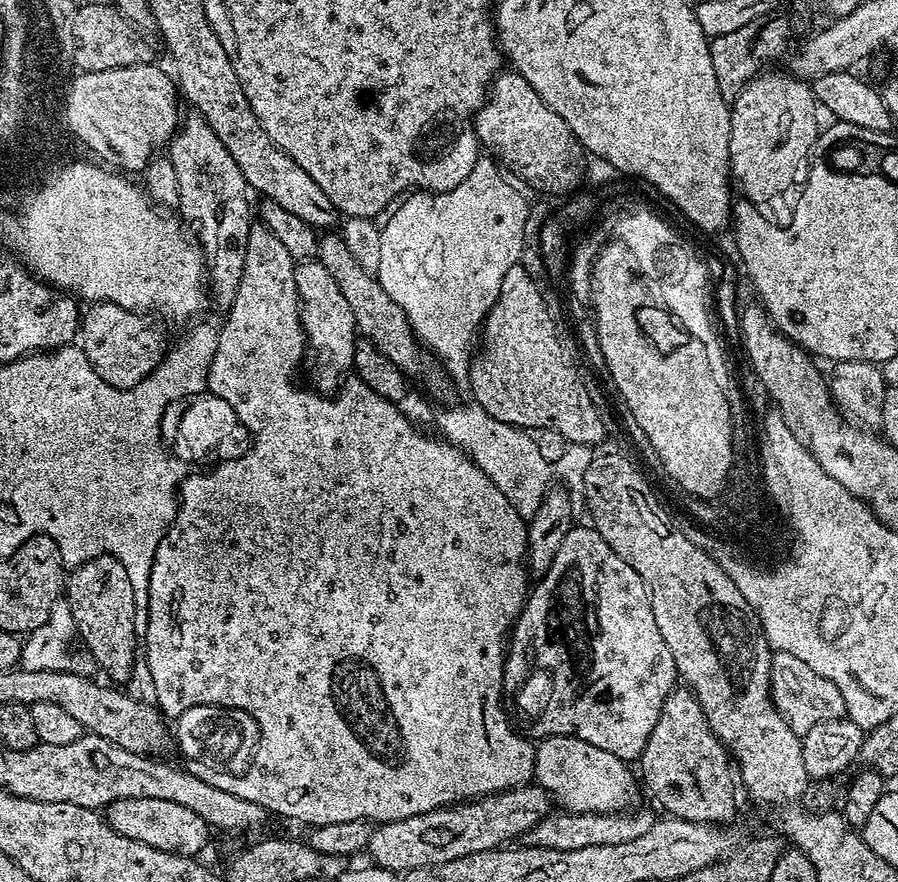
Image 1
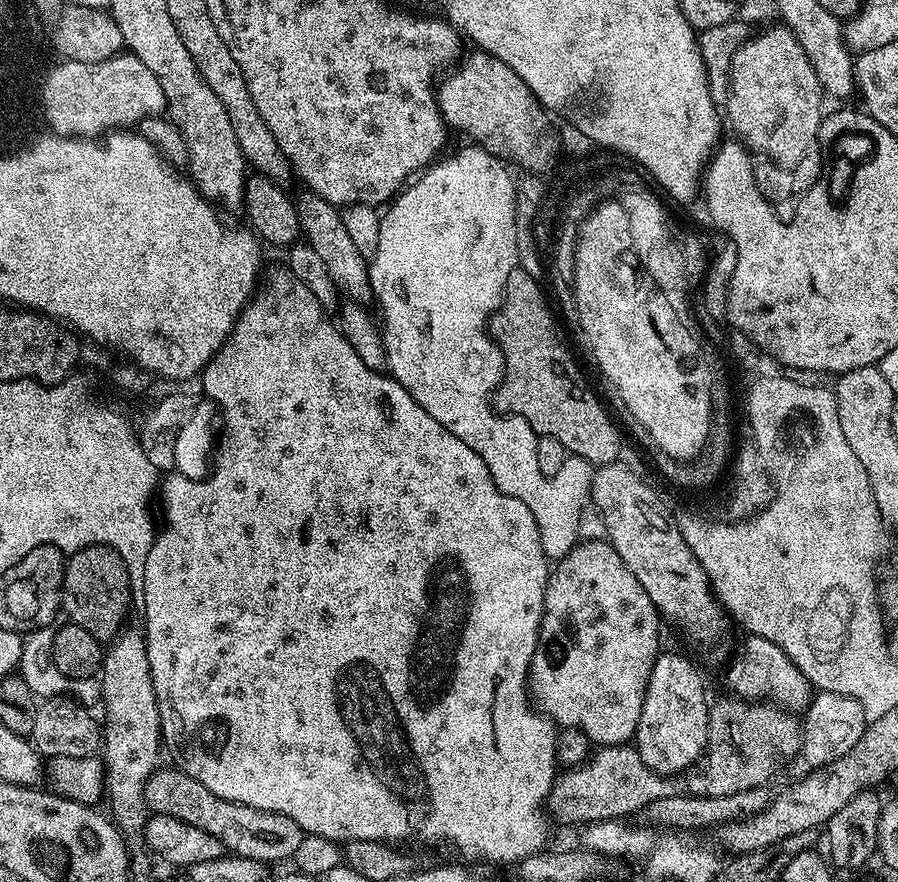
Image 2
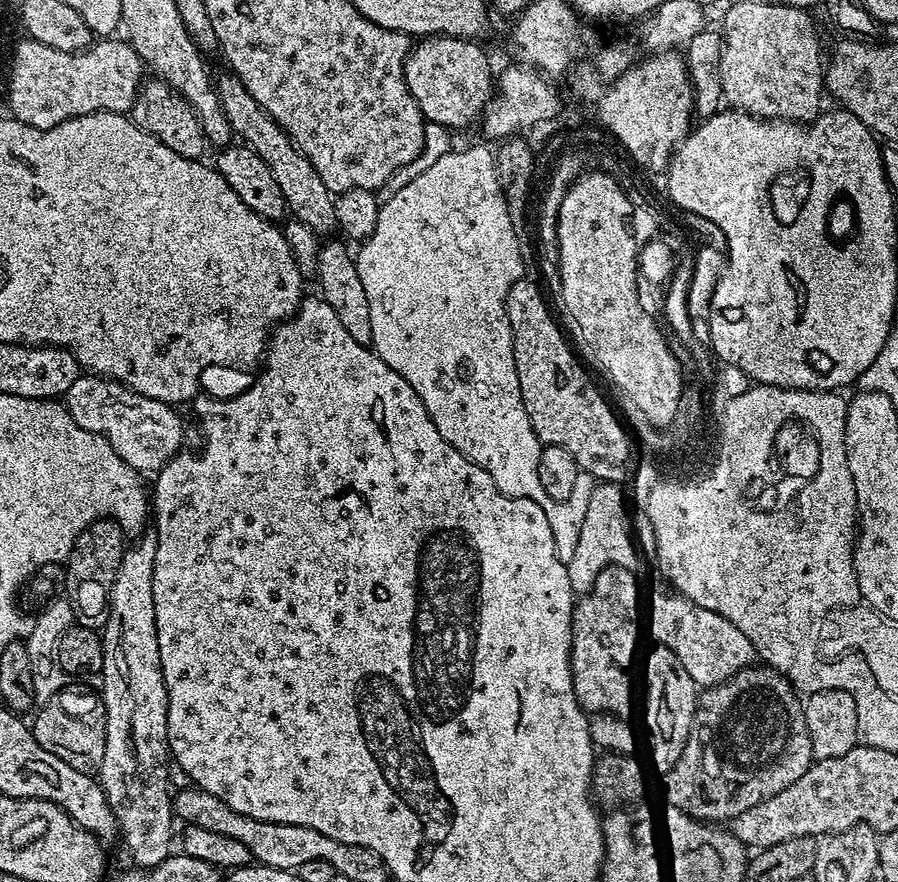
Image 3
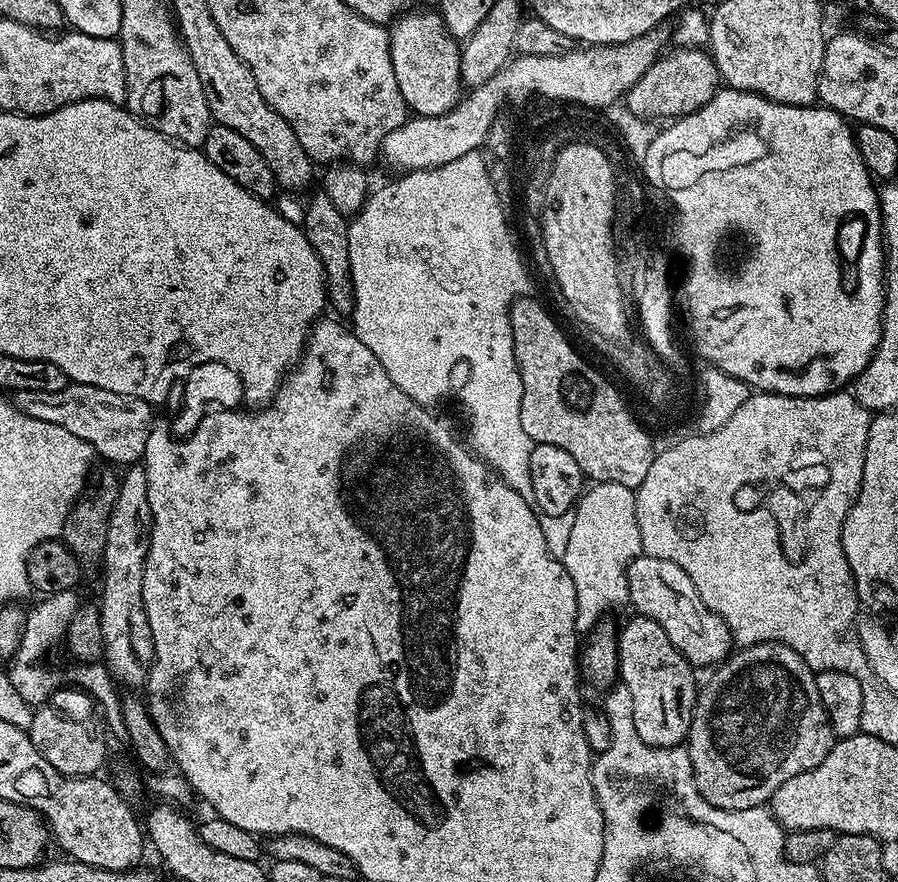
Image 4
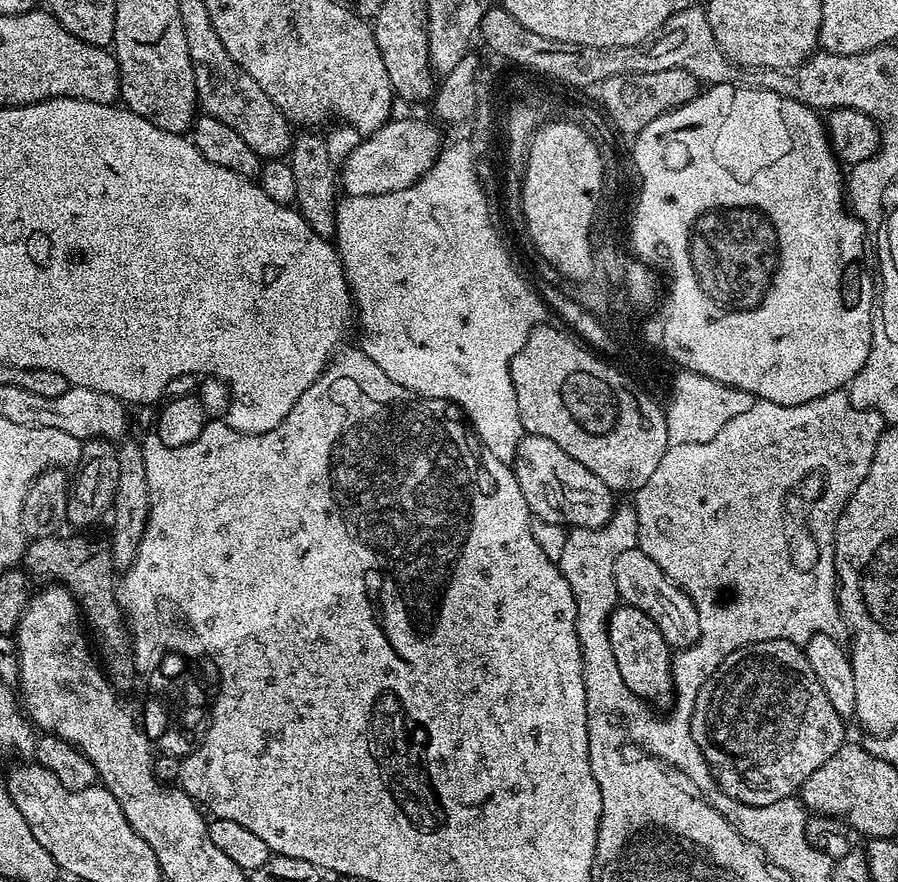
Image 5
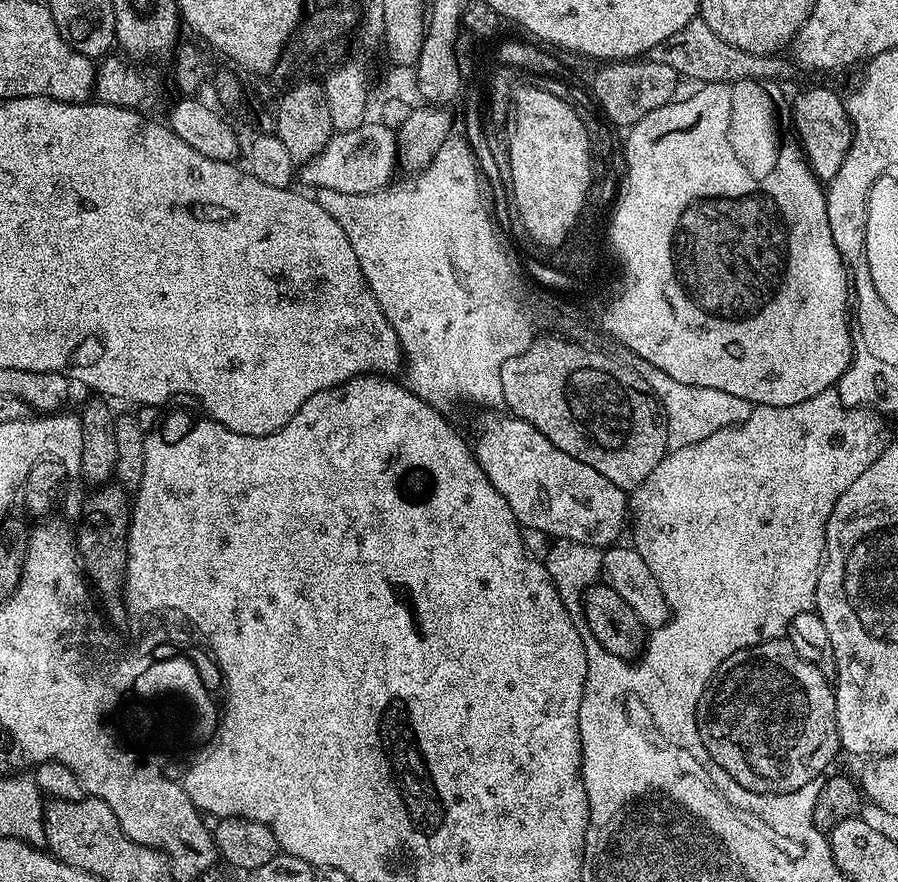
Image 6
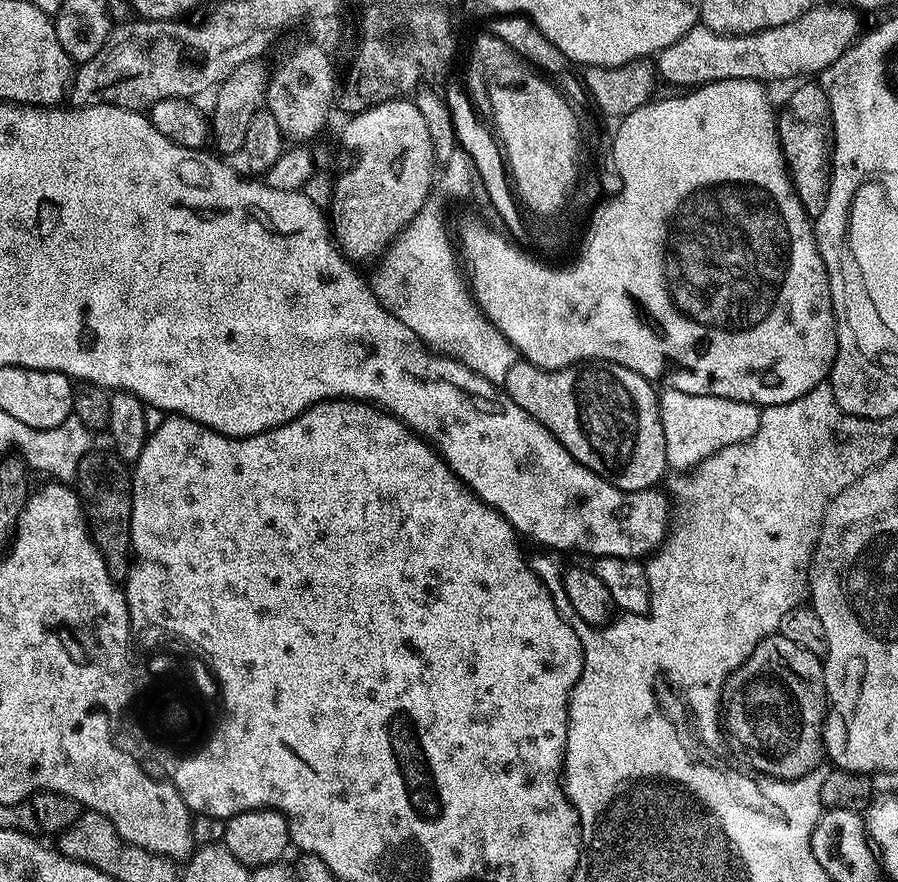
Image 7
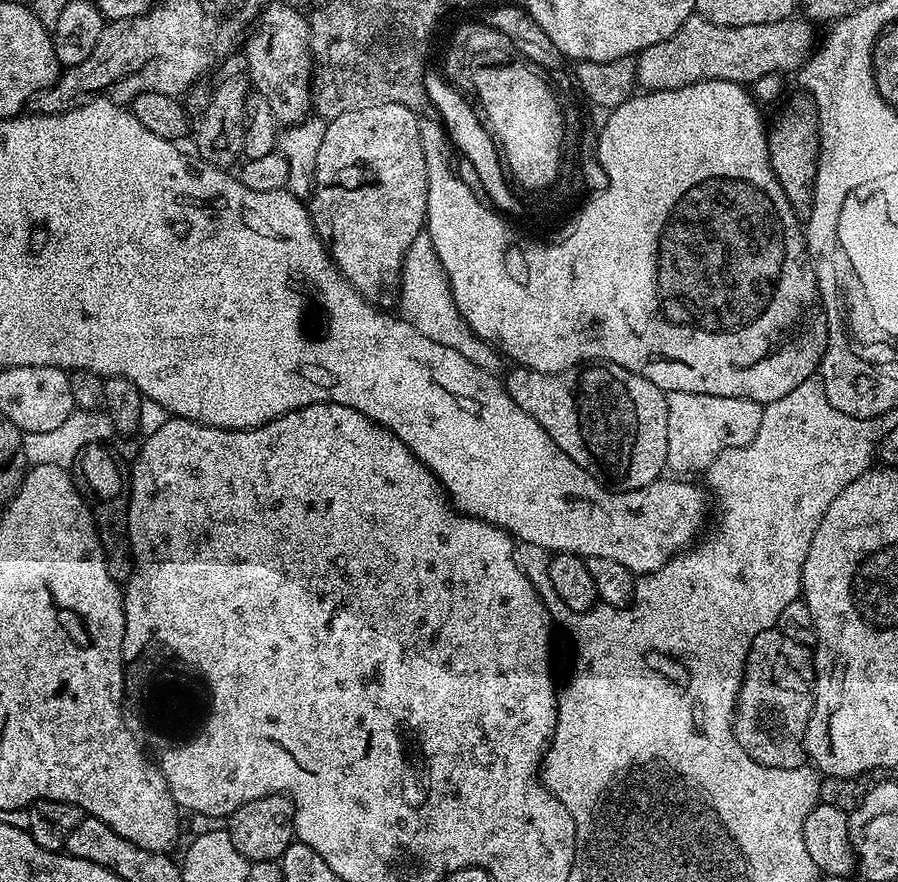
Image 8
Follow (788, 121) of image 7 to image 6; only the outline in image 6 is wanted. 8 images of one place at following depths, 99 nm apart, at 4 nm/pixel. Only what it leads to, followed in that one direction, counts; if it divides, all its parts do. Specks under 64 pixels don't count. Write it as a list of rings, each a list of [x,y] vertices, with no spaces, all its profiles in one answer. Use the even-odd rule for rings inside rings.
[[[808,88],[792,100],[792,124],[796,127],[795,139],[804,149],[804,157],[812,173],[821,182],[831,182],[840,175],[842,162],[852,148],[852,123],[846,111],[846,100],[832,88]]]

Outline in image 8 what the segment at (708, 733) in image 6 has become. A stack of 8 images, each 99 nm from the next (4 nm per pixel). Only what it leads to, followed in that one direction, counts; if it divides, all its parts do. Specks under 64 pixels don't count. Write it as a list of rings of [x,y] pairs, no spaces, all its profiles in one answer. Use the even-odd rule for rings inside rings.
[[[769,630],[754,638],[748,651],[748,661],[744,667],[744,681],[740,687],[740,698],[736,702],[734,731],[736,740],[762,766],[771,768],[803,768],[806,764],[804,739],[808,723],[816,705],[816,665],[809,645],[786,638],[779,630]]]

